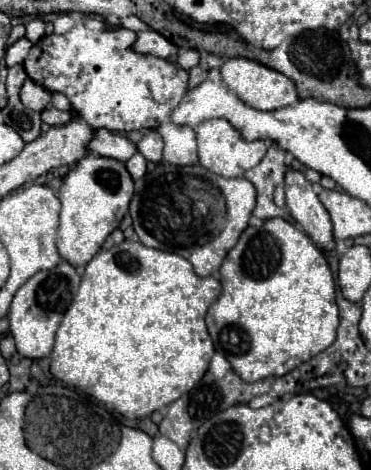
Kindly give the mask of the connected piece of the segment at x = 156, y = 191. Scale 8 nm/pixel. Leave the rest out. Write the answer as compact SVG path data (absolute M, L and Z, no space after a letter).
M157 163L133 195L129 213L139 241L147 247L173 251L193 263L197 275L215 273L227 251L237 243L255 207L255 187L245 177L225 179L205 167Z

